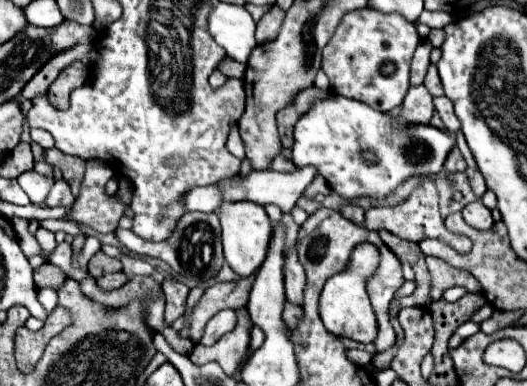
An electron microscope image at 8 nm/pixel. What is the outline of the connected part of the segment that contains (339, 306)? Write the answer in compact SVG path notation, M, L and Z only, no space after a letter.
M359 243L359 245L355 245L355 251L353 251L347 267L325 283L325 287L321 291L321 299L319 299L319 313L321 313L325 327L333 335L347 337L347 339L353 339L353 341L359 341L365 345L375 343L379 325L377 325L377 317L371 309L371 301L367 295L367 281L369 281L369 275L373 275L373 271L377 271L379 259L381 259L379 249L373 243Z

